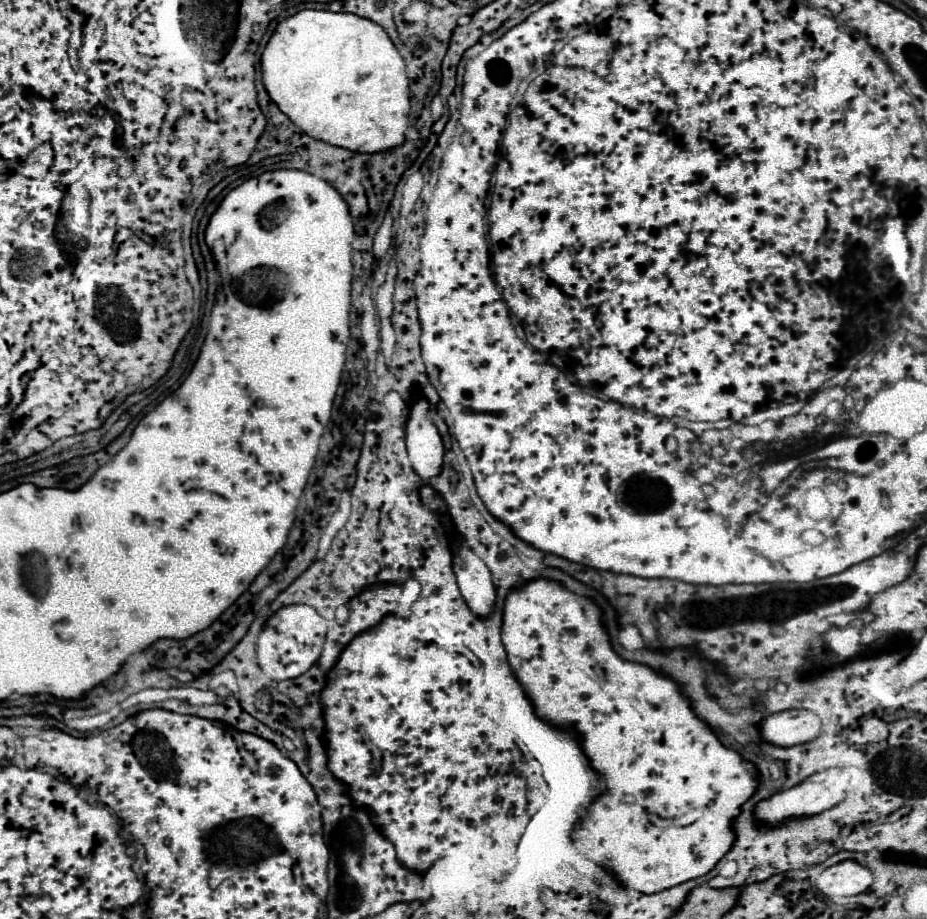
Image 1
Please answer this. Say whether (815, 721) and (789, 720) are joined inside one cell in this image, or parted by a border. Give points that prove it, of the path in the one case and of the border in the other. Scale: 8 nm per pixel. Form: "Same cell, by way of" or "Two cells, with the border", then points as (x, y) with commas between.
Same cell, by way of (800, 720)

